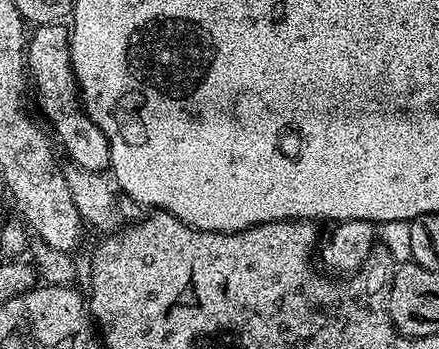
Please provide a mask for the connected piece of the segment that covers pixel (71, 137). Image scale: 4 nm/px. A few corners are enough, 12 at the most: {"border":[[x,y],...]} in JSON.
{"border":[[64,23],[36,25],[28,79],[69,160],[104,173],[103,130],[81,107]]}

